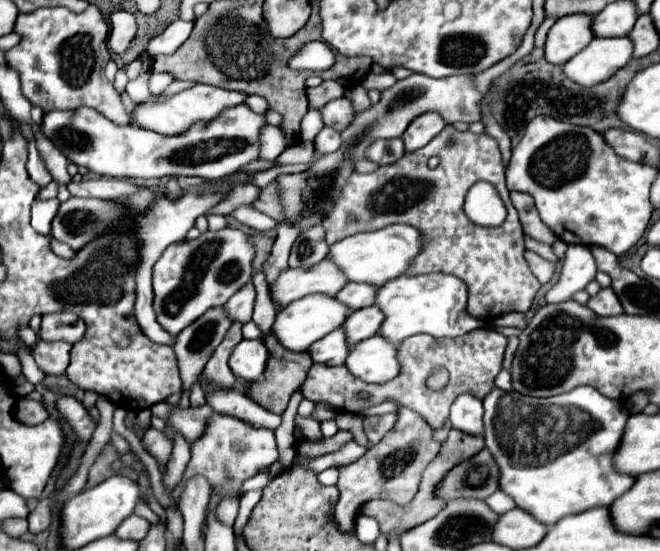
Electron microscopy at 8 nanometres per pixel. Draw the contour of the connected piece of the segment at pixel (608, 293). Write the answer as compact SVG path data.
M600 289L598 295L590 297L588 301L588 307L600 315L600 317L614 317L614 315L622 315L624 309L616 297L616 293L612 293L612 289Z

